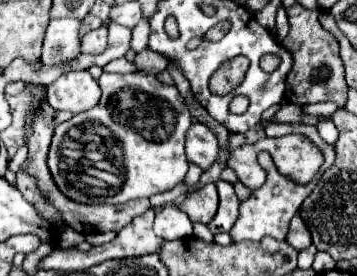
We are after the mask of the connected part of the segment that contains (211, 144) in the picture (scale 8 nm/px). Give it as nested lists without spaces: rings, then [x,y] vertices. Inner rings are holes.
[[[199,122],[191,124],[185,136],[185,152],[191,164],[197,164],[203,172],[207,172],[217,160],[217,152],[219,152],[215,134],[205,124]]]

